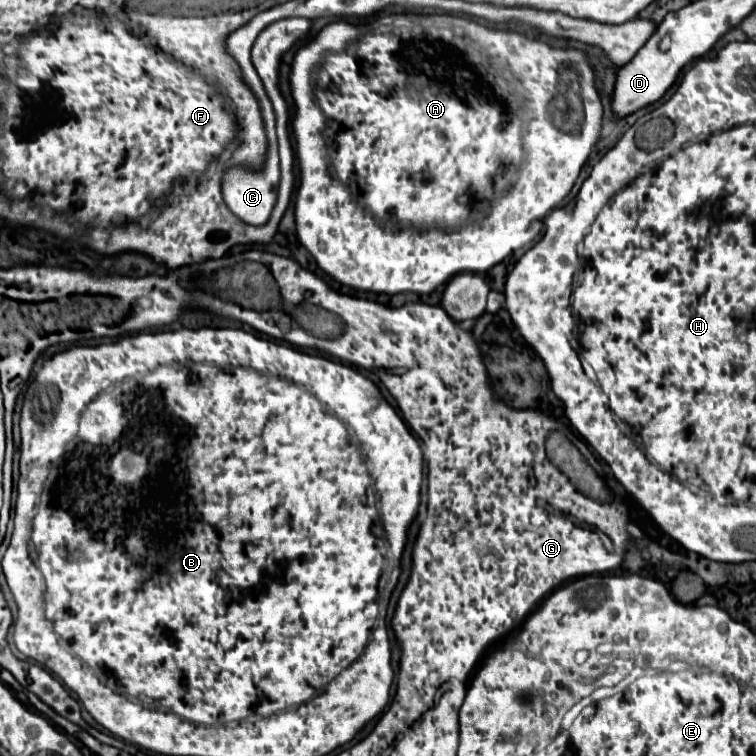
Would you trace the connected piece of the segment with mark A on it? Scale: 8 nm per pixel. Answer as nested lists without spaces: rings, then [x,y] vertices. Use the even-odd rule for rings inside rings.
[[[341,19],[337,22],[330,23],[328,27],[324,27],[310,43],[306,43],[298,53],[296,53],[296,57],[294,57],[294,63],[292,63],[292,75],[290,75],[290,85],[292,85],[292,97],[294,97],[294,105],[296,105],[296,115],[294,115],[294,123],[292,123],[292,127],[294,127],[294,137],[296,137],[296,151],[298,151],[298,161],[300,161],[300,187],[298,187],[298,191],[296,191],[296,231],[298,231],[298,239],[300,239],[300,243],[310,251],[310,255],[316,259],[316,263],[320,265],[320,269],[326,273],[326,275],[330,275],[334,281],[338,281],[340,285],[346,285],[346,287],[350,287],[350,289],[356,289],[356,291],[376,291],[376,293],[384,293],[386,291],[386,283],[384,281],[410,281],[410,291],[414,291],[414,293],[430,293],[430,291],[434,291],[438,285],[442,285],[448,277],[452,277],[452,275],[458,275],[458,273],[462,273],[462,271],[466,271],[466,273],[480,273],[480,271],[488,271],[488,269],[492,269],[496,263],[500,263],[504,257],[508,257],[512,251],[516,251],[516,249],[520,249],[520,247],[524,247],[526,243],[530,243],[538,233],[540,233],[540,229],[542,229],[542,223],[544,223],[544,217],[548,215],[548,211],[557,207],[570,193],[572,189],[572,185],[574,185],[574,181],[576,181],[576,177],[578,177],[578,173],[580,173],[580,169],[582,169],[582,165],[586,163],[586,159],[588,159],[588,155],[590,155],[590,151],[592,151],[592,145],[598,141],[598,137],[600,137],[600,127],[602,127],[602,103],[600,103],[600,97],[598,97],[598,91],[596,91],[596,87],[594,87],[594,69],[592,69],[592,65],[586,61],[586,57],[580,53],[580,51],[576,51],[576,49],[556,49],[556,47],[548,47],[546,43],[542,43],[542,41],[536,41],[536,39],[528,39],[528,37],[524,37],[524,35],[520,35],[520,33],[514,33],[514,31],[494,31],[494,29],[486,29],[486,27],[482,27],[482,25],[476,25],[476,23],[472,23],[472,21],[464,21],[462,19],[462,25],[460,25],[460,29],[464,31],[464,37],[462,35],[458,35],[454,29],[450,29],[450,27],[434,27],[434,25],[418,25],[418,27],[414,27],[412,29],[412,33],[410,35],[396,35],[396,33],[392,33],[392,35],[382,35],[382,33],[366,33],[366,35],[362,35],[360,37],[360,24],[353,24],[344,19]],[[488,57],[492,59],[492,63],[496,63],[496,65],[500,65],[500,67],[506,67],[506,69],[510,69],[512,73],[514,73],[514,77],[522,83],[522,89],[524,89],[524,97],[530,101],[530,109],[532,109],[532,119],[530,119],[530,123],[528,123],[528,127],[526,127],[526,131],[524,131],[524,135],[522,135],[522,129],[520,129],[520,121],[518,119],[514,119],[514,109],[512,109],[512,105],[510,105],[510,101],[512,101],[512,95],[510,95],[510,91],[508,89],[504,89],[500,83],[496,83],[494,81],[494,71],[492,71],[492,67],[490,65],[486,65],[486,61],[488,61]],[[314,75],[316,75],[316,89],[314,89],[314,93],[316,93],[316,99],[312,97],[312,79],[314,79]],[[327,119],[334,119],[334,121],[340,121],[340,123],[348,123],[348,127],[340,127],[340,131],[336,133],[336,137],[334,137],[334,151],[330,151],[330,159],[328,159],[327,150],[325,147],[326,139],[323,136],[323,131],[327,128]],[[330,161],[330,165],[332,165],[332,173],[334,175],[330,175],[327,172],[327,166]],[[512,181],[516,181],[510,189],[508,189],[508,193],[504,195],[504,197],[500,197],[500,199],[496,199],[496,201],[492,201],[492,213],[484,219],[484,221],[472,221],[472,223],[464,223],[464,221],[468,221],[470,219],[470,207],[468,207],[468,203],[470,203],[470,195],[472,193],[478,193],[480,189],[484,189],[484,191],[496,191],[496,187],[500,185],[500,193],[504,191],[504,187],[506,185],[510,185]],[[345,185],[352,185],[352,191],[356,191],[358,193],[358,200],[354,198],[349,198],[351,196],[351,191]],[[368,211],[394,211],[394,217],[404,225],[404,227],[440,227],[440,229],[450,229],[450,227],[456,227],[458,223],[464,223],[464,229],[456,229],[456,231],[438,231],[438,229],[432,229],[432,231],[426,231],[426,233],[420,233],[418,229],[404,229],[404,231],[400,231],[400,229],[390,229],[390,227],[384,227],[380,221],[376,221]],[[500,219],[504,219],[506,223],[504,225],[498,225],[498,221]]]

